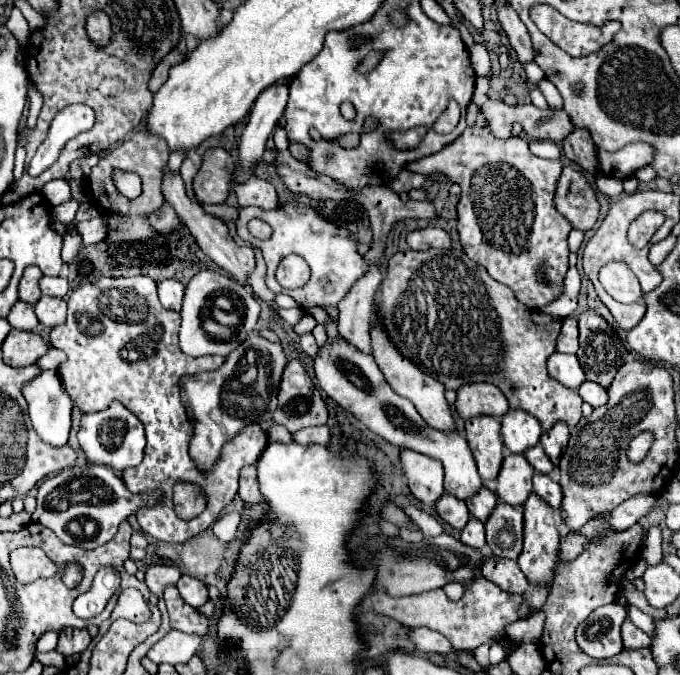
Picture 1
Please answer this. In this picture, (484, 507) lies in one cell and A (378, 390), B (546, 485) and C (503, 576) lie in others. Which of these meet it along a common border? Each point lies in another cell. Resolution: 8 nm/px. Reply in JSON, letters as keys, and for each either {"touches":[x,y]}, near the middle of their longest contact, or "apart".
{"A":{"touches":[474,494]},"B":"apart","C":"apart"}

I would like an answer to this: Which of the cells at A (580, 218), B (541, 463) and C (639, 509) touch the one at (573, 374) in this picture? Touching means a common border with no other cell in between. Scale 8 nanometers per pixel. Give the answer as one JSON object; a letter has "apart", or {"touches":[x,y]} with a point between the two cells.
{"A":"apart","B":"apart","C":"apart"}

